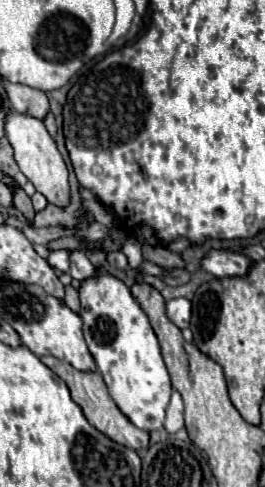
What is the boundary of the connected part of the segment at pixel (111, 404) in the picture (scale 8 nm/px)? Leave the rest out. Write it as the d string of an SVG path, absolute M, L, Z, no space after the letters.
M41 357L41 361L53 371L57 373L69 387L71 391L71 397L73 401L83 409L87 421L99 429L101 433L105 433L109 439L117 441L119 445L125 445L125 447L131 447L131 449L147 449L147 443L149 443L149 433L143 431L143 429L137 429L121 411L119 407L115 405L115 401L111 399L109 391L107 391L107 385L101 377L101 373L97 371L77 371L75 367L71 367L67 361L61 361L61 359L55 359L55 357Z

